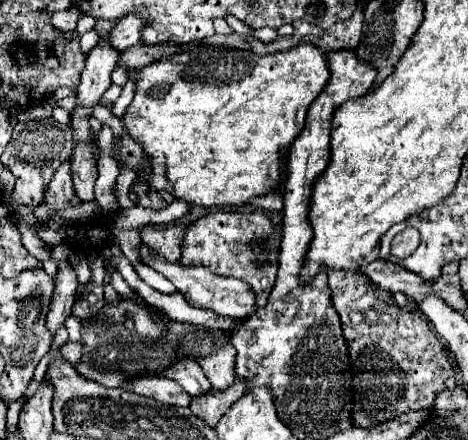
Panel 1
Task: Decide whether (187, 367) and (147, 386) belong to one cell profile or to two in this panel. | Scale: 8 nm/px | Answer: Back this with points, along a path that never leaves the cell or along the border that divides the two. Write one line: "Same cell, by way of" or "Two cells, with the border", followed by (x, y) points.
Two cells, with the border (165, 377), (178, 382), (193, 397)

